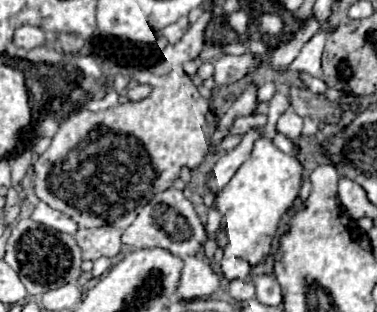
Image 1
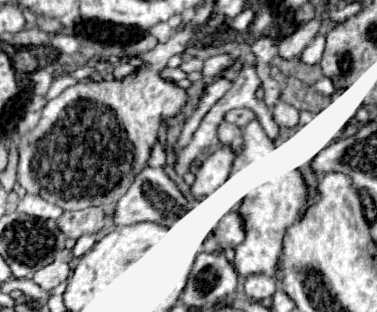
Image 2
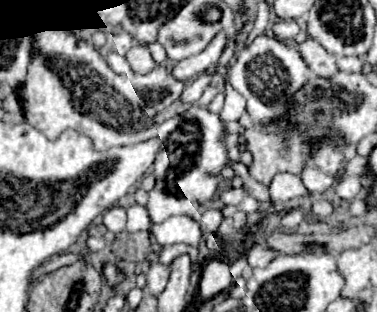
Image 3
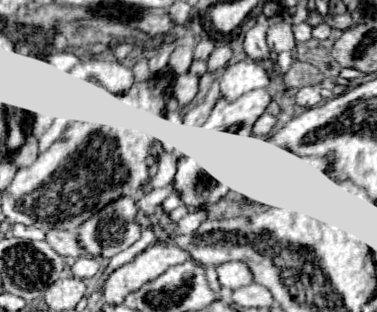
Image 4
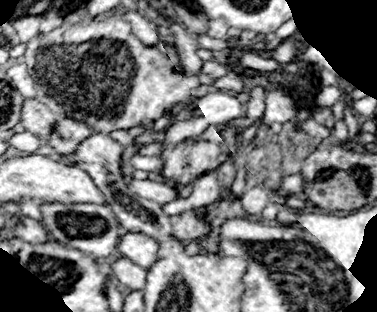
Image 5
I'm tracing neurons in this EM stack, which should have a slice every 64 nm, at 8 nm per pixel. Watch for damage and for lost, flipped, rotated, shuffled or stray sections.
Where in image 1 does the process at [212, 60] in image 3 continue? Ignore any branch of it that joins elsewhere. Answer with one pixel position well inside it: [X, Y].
[139, 289]

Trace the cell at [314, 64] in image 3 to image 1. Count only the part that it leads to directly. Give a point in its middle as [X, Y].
[105, 242]

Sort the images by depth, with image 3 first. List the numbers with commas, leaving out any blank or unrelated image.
3, 4, 5, 2, 1

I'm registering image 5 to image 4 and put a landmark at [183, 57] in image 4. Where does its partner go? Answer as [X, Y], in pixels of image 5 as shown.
[190, 56]

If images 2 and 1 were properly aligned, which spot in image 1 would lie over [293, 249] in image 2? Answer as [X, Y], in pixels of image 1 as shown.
[276, 232]

